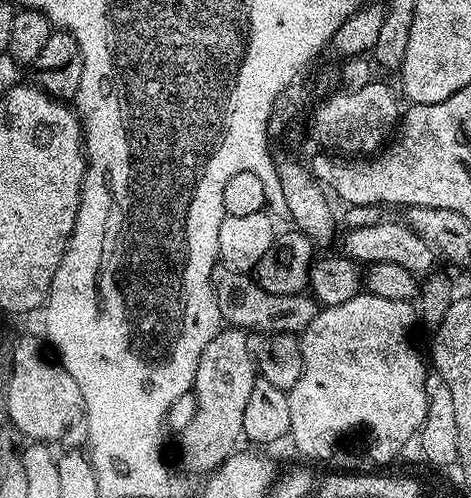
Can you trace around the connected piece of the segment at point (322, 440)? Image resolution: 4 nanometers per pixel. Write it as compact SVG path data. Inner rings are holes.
M361 293L354 296L350 301L342 305L334 305L317 310L314 321L299 336L300 348L302 349L302 377L292 386L288 392L290 401L290 429L288 435L292 443L308 459L318 459L318 461L328 461L328 452L332 451L332 439L336 439L336 427L352 427L352 423L368 423L372 444L370 445L370 454L376 455L376 460L381 465L387 465L408 442L413 442L414 436L419 432L422 421L426 417L426 405L428 404L428 392L430 382L428 383L428 371L424 368L424 363L420 360L420 355L416 352L416 347L412 344L412 315L414 319L414 307L412 303L403 303L402 301L386 301L386 297L374 297L367 293Z

